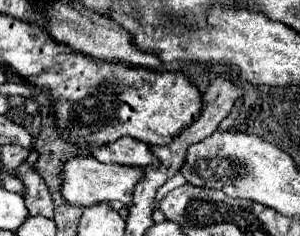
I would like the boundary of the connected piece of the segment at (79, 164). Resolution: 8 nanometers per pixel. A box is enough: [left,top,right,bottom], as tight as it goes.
[60,156,144,206]

